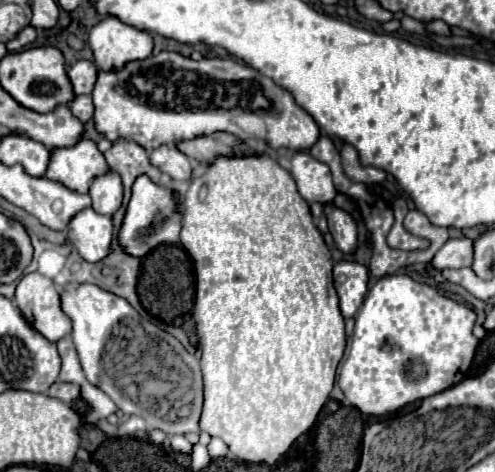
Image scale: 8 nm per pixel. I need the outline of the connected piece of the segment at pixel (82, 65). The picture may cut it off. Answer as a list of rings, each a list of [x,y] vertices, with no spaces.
[[[80,60],[68,68],[68,78],[72,82],[74,96],[92,92],[94,82],[96,82],[96,72],[98,72],[98,68],[86,60]]]

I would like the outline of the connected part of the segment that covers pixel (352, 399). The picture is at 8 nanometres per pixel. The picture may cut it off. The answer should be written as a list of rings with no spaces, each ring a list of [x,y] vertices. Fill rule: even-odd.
[[[406,274],[380,278],[368,290],[364,304],[358,310],[354,334],[348,340],[342,358],[338,386],[346,398],[345,404],[358,408],[368,416],[384,416],[400,410],[410,402],[428,398],[462,382],[478,346],[478,340],[472,334],[474,322],[476,314],[470,308],[438,294],[428,284],[420,284]]]

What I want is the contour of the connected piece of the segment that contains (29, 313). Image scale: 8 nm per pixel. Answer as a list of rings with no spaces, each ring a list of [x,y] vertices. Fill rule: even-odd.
[[[38,272],[22,276],[16,286],[14,300],[30,326],[34,326],[46,340],[58,342],[70,334],[70,318],[60,310],[60,290],[54,282]]]

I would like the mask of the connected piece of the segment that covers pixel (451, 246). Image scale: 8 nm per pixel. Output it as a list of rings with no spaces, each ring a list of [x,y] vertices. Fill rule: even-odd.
[[[458,238],[448,240],[428,262],[430,270],[446,270],[446,268],[464,268],[472,264],[472,240]]]

